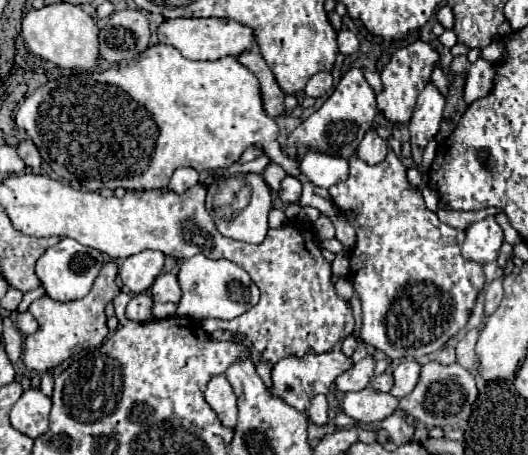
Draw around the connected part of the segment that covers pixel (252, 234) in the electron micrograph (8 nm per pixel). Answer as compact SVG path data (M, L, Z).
M260 174L224 176L212 186L208 186L206 208L222 236L242 240L248 244L262 244L268 232L268 212L272 208L272 194Z

